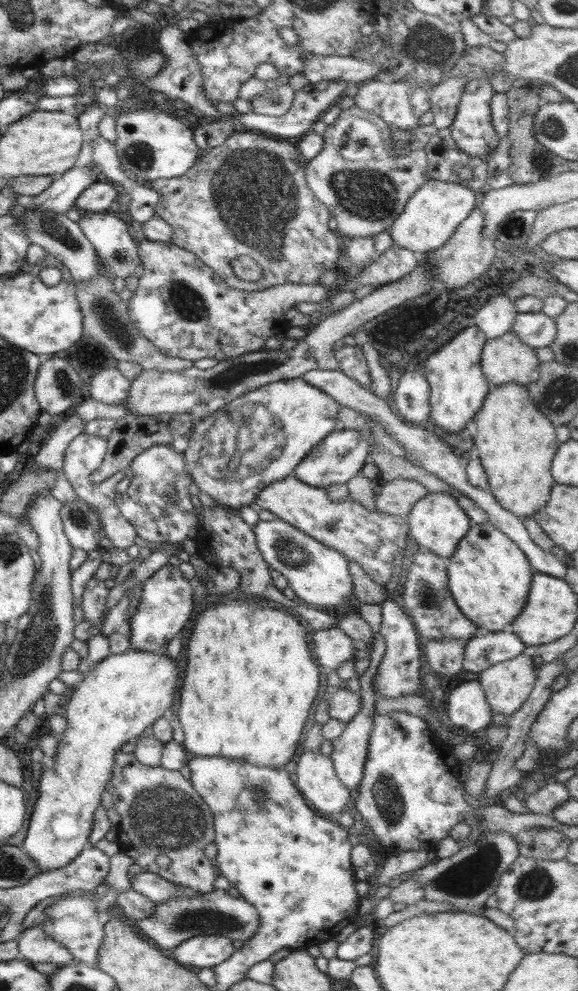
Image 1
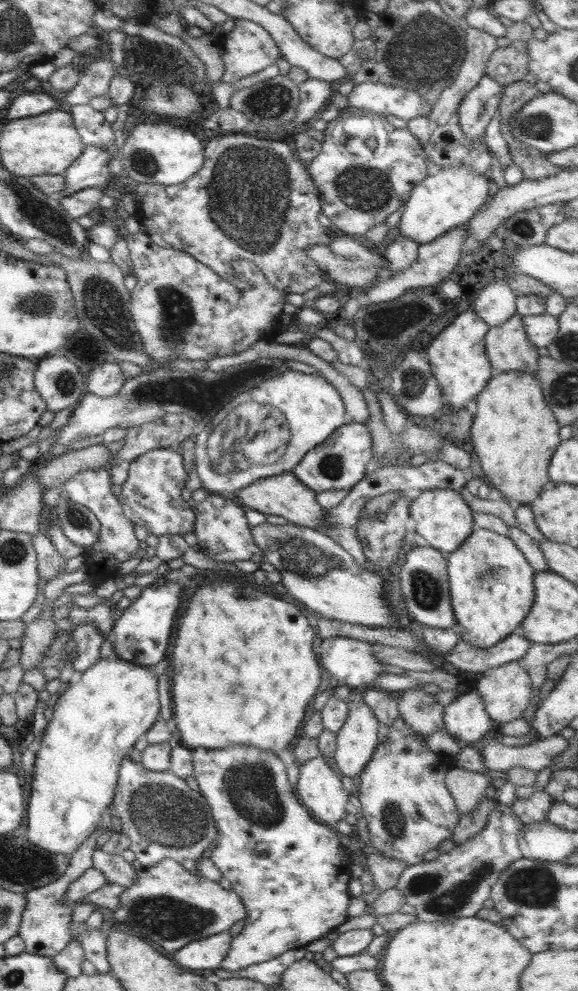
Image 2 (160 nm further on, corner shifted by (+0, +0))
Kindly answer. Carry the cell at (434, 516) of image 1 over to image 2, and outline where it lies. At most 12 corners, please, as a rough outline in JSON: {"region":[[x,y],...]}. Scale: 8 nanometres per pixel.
{"region":[[431,489],[409,504],[413,532],[442,554],[475,526],[458,491]]}

